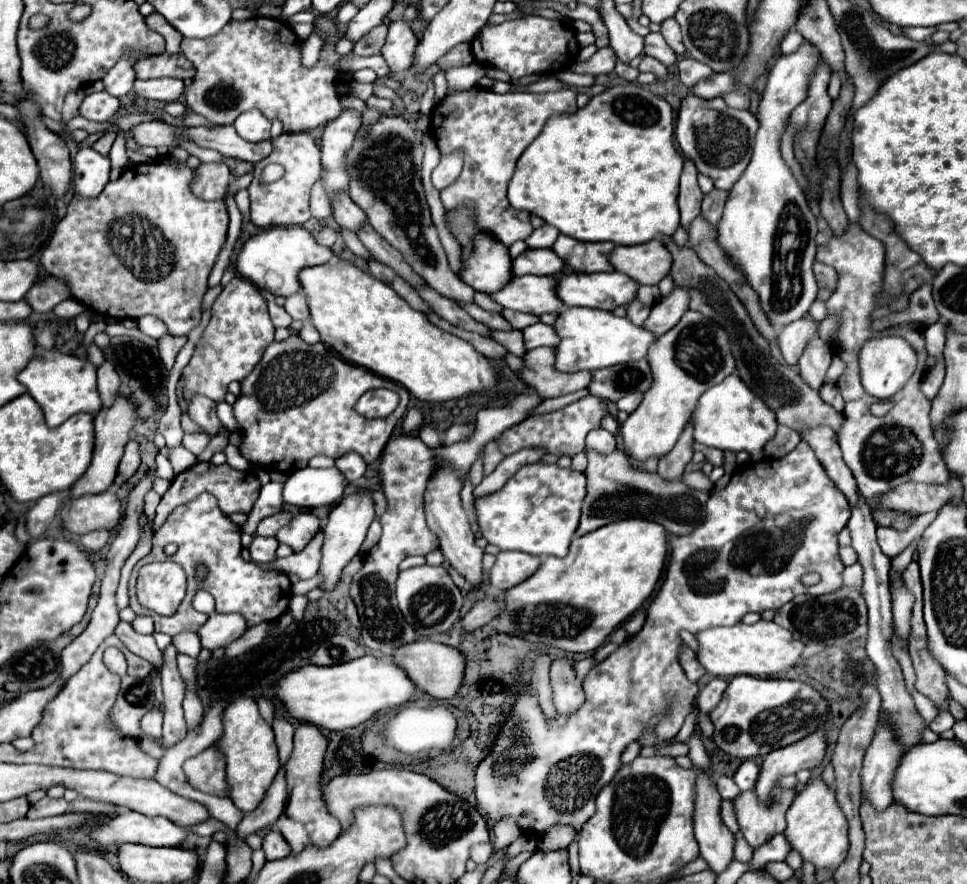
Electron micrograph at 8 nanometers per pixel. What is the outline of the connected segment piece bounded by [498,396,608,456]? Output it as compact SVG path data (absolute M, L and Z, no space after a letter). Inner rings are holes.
M586 396L582 400L576 400L568 406L564 406L562 410L540 414L540 416L530 416L526 420L522 420L520 424L516 424L516 426L508 428L504 434L500 434L498 444L500 444L500 450L504 452L504 456L514 454L514 452L518 452L522 448L528 448L528 446L544 448L550 454L574 456L574 454L584 450L586 434L594 428L600 428L600 420L602 420L604 414L608 414L608 410L604 406L604 400L596 398L596 396Z

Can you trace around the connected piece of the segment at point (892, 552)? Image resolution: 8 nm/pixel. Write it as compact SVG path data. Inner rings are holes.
M878 528L878 544L882 552L888 554L890 558L898 556L910 542L912 536L908 536L906 532L896 532L894 528Z

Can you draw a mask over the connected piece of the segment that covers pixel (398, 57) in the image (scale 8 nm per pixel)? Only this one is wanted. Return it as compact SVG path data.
M390 22L386 44L382 46L382 56L390 66L390 74L400 74L412 66L412 56L416 50L416 36L408 22Z

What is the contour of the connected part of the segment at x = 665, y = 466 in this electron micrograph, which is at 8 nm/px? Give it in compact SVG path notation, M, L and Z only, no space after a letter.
M688 424L684 428L684 432L680 434L674 450L670 450L670 454L666 454L666 458L662 458L658 462L658 474L664 480L678 480L684 474L684 466L692 460L692 424Z

